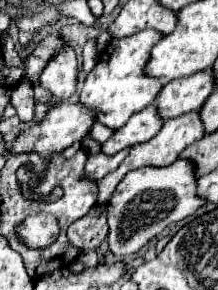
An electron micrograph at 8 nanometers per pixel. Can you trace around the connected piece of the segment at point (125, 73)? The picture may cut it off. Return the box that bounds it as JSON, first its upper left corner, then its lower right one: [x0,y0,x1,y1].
[81,29,163,129]

